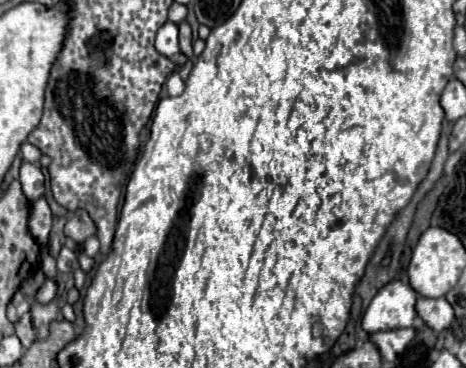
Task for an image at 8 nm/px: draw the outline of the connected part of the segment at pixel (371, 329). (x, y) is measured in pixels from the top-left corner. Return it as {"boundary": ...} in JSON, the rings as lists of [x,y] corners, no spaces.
{"boundary":[[[399,280],[389,282],[383,286],[377,296],[371,300],[369,308],[363,314],[363,330],[367,334],[395,330],[395,328],[409,328],[413,324],[417,294],[409,284]]]}

